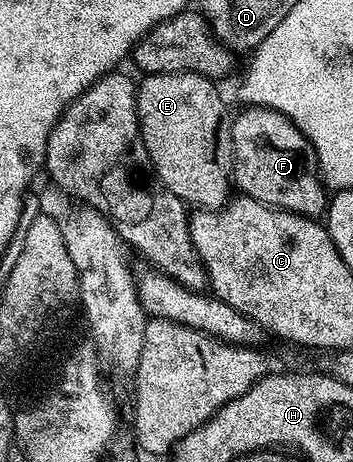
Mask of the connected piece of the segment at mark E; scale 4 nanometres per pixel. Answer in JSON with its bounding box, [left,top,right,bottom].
[136,73,234,210]

